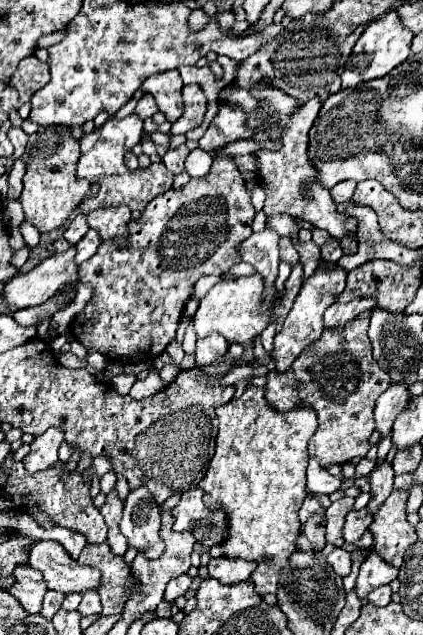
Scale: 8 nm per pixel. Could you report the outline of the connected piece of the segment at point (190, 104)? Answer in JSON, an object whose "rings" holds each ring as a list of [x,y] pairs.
{"rings":[[[186,85],[182,89],[182,97],[184,97],[184,115],[180,117],[180,121],[176,121],[170,129],[172,135],[184,135],[186,131],[198,127],[204,119],[206,113],[206,97],[200,89],[200,85]]]}

